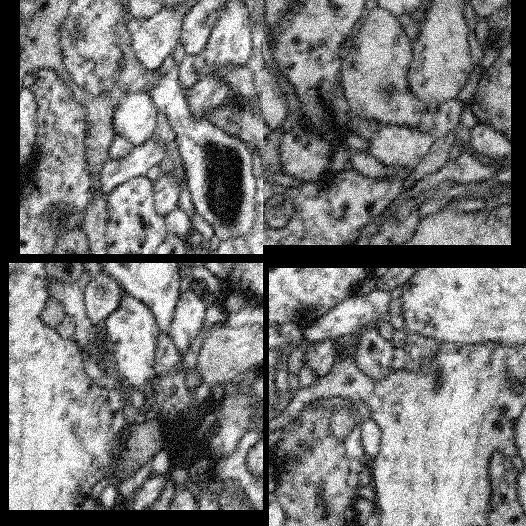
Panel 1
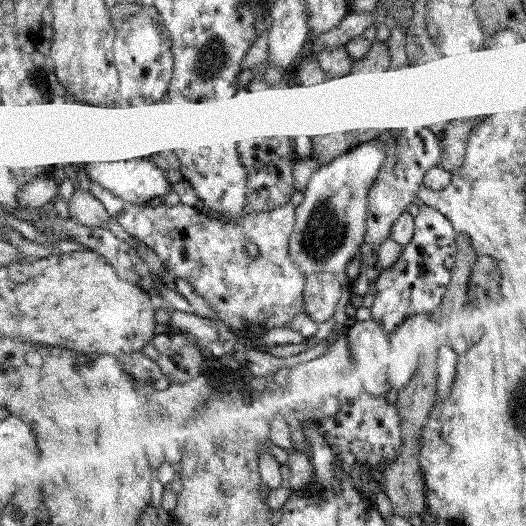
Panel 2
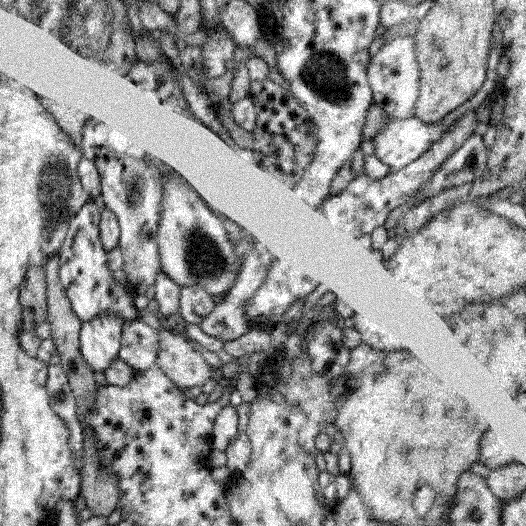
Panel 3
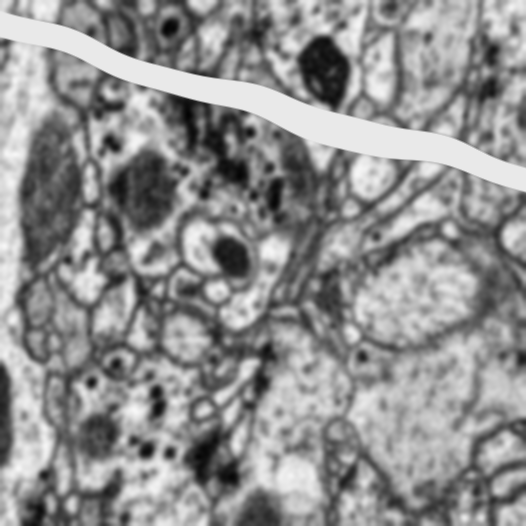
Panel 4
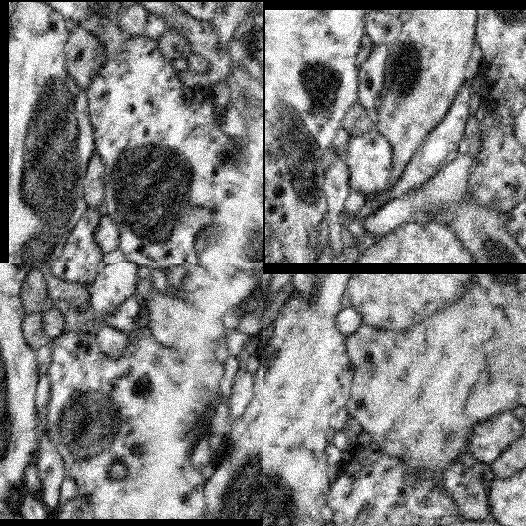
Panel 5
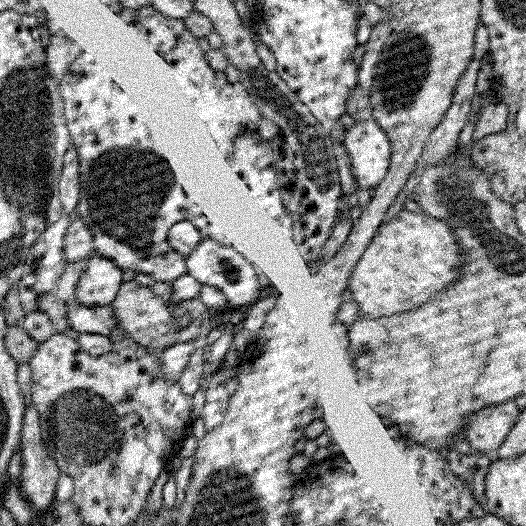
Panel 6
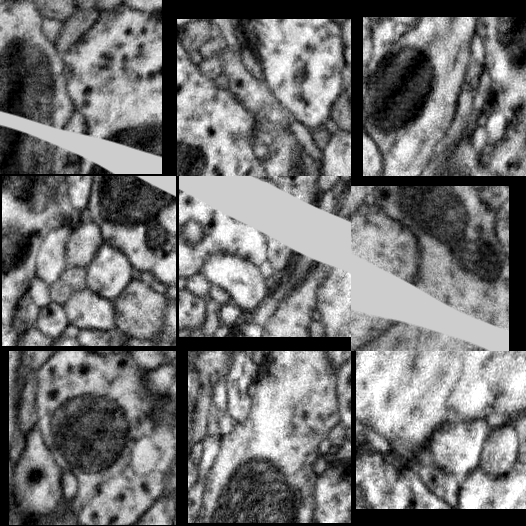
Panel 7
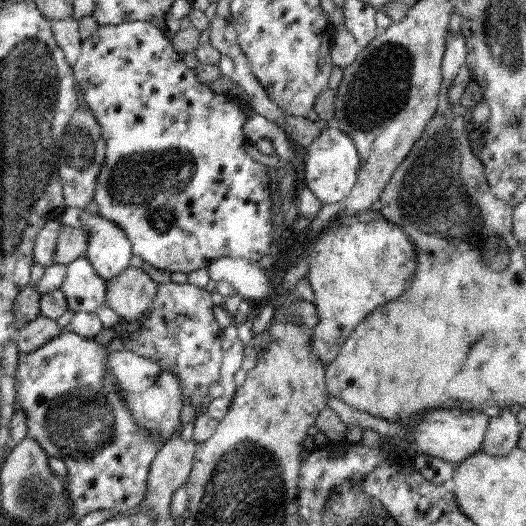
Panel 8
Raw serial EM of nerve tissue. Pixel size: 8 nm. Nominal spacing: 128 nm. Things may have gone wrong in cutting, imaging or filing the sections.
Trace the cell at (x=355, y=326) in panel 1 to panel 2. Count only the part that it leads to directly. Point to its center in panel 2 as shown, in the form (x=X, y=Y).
(x=203, y=330)

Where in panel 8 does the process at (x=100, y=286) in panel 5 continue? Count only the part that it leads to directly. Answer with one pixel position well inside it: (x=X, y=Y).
(x=109, y=251)

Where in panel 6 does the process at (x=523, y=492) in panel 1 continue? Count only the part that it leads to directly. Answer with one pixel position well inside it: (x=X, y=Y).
(x=525, y=437)

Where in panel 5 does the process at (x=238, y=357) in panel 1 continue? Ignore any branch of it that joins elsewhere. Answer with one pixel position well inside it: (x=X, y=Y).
(x=175, y=324)

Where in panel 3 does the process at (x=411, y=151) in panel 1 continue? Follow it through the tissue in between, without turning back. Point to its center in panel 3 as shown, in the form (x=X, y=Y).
(x=401, y=143)

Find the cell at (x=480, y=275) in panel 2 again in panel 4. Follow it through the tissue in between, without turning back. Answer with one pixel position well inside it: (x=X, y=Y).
(x=38, y=303)

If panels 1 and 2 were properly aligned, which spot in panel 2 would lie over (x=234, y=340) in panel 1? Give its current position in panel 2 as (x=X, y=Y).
(x=311, y=379)

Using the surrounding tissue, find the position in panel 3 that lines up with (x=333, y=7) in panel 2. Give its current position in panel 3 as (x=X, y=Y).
(x=210, y=21)

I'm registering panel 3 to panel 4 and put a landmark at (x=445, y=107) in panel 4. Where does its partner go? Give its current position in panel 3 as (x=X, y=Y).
(x=456, y=103)

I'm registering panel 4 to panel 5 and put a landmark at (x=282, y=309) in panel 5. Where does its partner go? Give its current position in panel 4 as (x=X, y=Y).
(x=277, y=318)

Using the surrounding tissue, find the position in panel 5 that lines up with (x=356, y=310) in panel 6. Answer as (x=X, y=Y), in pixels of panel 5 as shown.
(x=346, y=320)

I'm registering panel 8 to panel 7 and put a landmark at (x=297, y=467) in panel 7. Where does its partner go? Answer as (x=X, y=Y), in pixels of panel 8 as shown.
(x=290, y=453)

